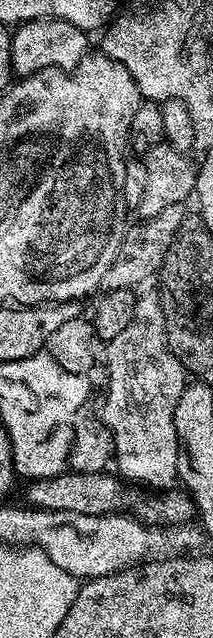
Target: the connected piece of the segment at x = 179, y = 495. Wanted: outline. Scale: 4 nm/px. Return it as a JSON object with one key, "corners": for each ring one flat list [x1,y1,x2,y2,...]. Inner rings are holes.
{"corners":[[68,471,58,473,55,477,35,479,27,489,26,504,32,509,48,509,49,511,65,511,77,515,105,515,106,513,122,513,134,515,148,525,189,525,196,520,195,503,190,493,179,487,166,491,144,492,142,488,132,487,128,482,112,475,102,473,76,473]]}

